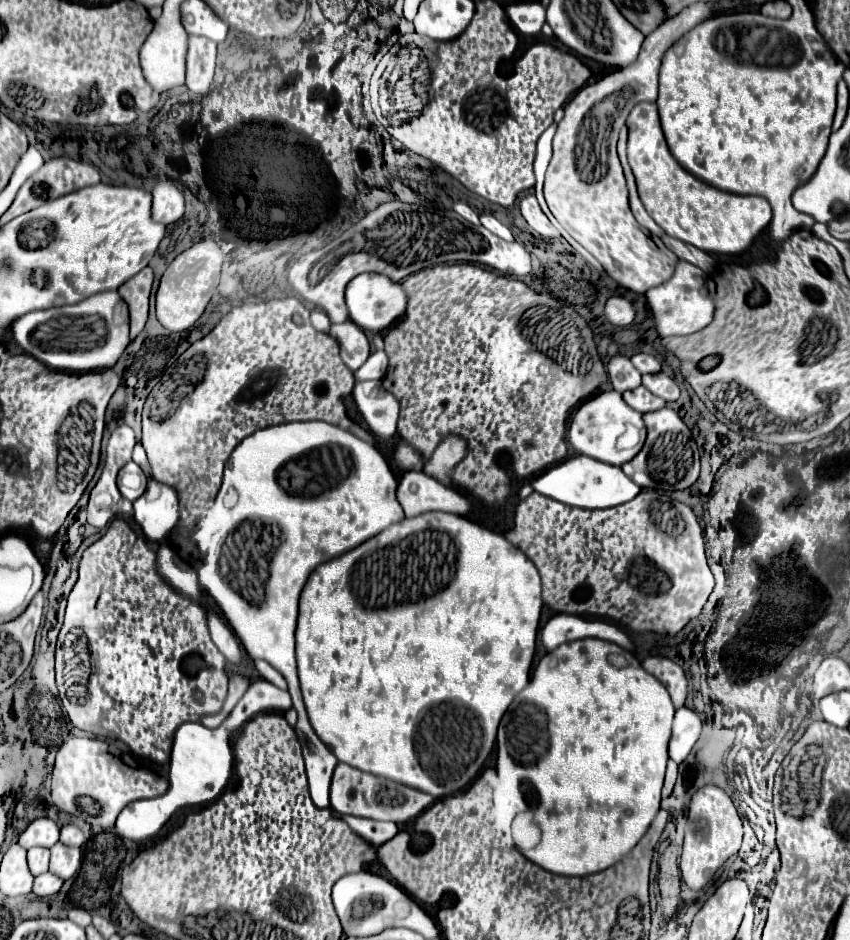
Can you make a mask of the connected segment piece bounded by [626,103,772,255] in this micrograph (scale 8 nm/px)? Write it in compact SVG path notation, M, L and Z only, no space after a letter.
M638 103L628 115L628 163L648 215L670 235L702 251L720 255L744 253L770 223L772 209L764 197L734 195L714 189L678 165L664 141L654 103Z

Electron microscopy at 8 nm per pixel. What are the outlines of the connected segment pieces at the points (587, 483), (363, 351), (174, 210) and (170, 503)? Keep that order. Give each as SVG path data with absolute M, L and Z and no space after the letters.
M570 457L564 459L562 463L550 467L548 471L540 473L534 481L532 481L534 491L552 497L560 503L572 505L572 507L582 507L582 509L608 509L608 507L616 507L622 505L630 499L634 499L640 493L640 487L634 485L620 467L616 465L608 465L602 461L596 461L592 457Z
M352 321L332 325L330 335L338 341L340 357L352 371L356 371L360 365L364 365L366 359L370 357L370 341L364 335L364 331L358 325L354 325Z
M160 181L152 189L152 219L164 225L178 221L184 215L184 195L172 181Z
M148 479L146 493L134 503L134 519L150 541L164 543L176 525L176 491Z

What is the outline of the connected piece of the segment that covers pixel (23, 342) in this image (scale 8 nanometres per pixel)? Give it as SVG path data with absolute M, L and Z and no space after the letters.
M106 291L92 295L76 305L32 311L12 323L12 333L16 343L28 355L34 355L38 361L52 369L72 373L112 369L130 343L126 317L120 323L114 321L114 309L120 301L122 299L116 291Z

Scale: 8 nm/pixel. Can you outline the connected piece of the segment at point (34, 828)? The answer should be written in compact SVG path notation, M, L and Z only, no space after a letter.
M42 817L42 819L32 821L26 827L26 831L20 835L18 843L24 849L30 849L30 847L52 847L58 841L58 835L60 835L58 825L54 821L50 821L48 817Z

